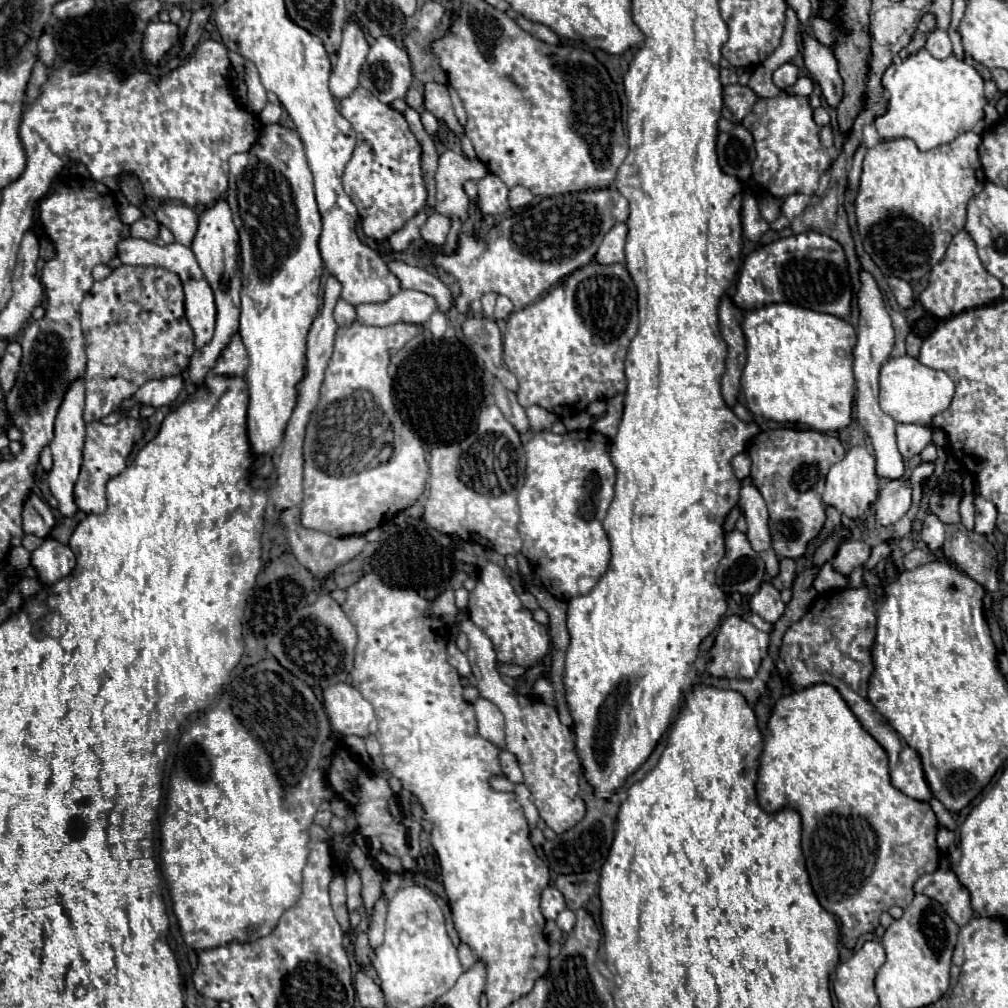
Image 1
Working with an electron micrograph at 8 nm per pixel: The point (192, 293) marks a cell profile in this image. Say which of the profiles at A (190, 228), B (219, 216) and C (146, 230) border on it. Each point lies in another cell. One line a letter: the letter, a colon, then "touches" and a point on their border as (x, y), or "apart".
A: apart
B: touches (215, 311)
C: apart

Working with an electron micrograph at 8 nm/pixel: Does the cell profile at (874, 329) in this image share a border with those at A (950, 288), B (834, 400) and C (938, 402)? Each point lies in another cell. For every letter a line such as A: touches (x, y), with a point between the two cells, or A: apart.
A: apart
B: touches (853, 372)
C: touches (887, 414)

